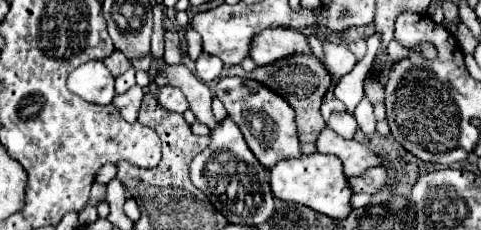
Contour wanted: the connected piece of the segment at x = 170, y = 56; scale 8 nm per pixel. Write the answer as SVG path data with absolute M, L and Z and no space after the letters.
M167 31L165 33L165 55L163 55L163 59L165 59L165 63L169 63L169 65L179 65L181 63L181 57L183 57L183 53L181 53L181 39L179 39L179 33L175 33L175 31Z

